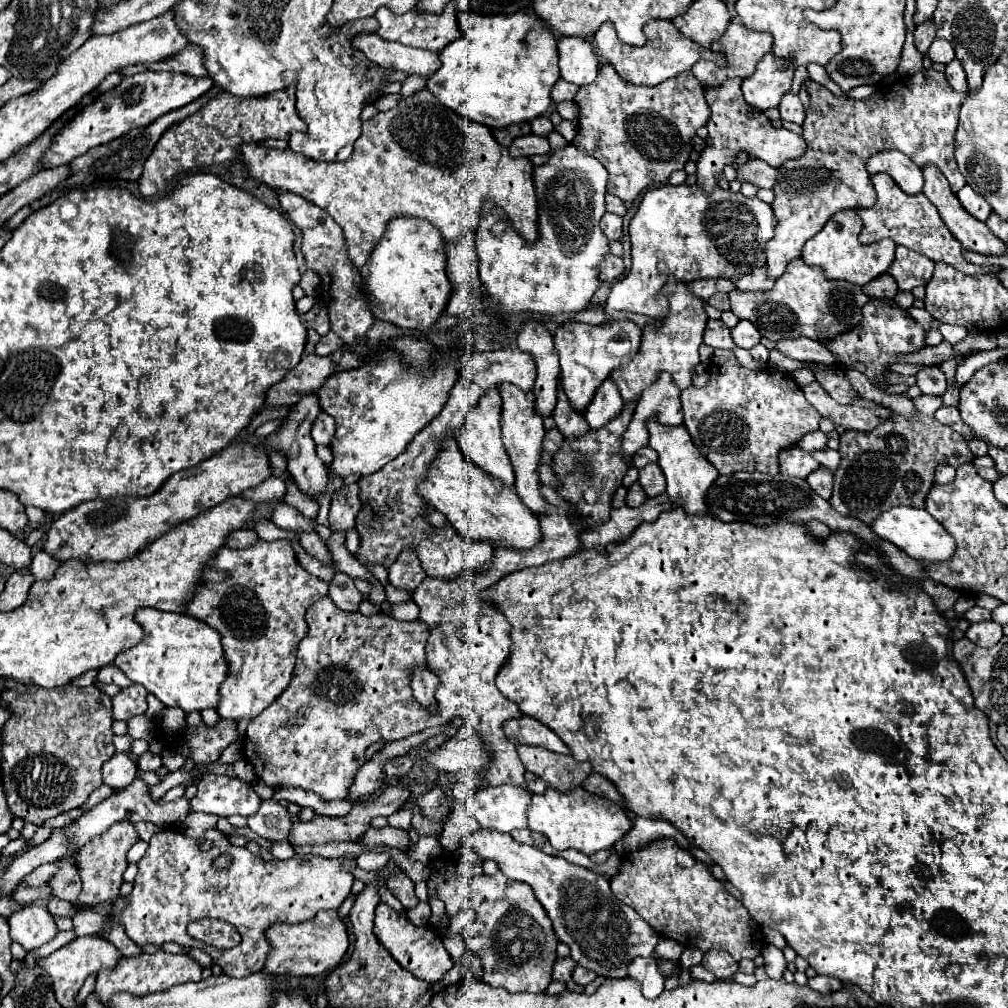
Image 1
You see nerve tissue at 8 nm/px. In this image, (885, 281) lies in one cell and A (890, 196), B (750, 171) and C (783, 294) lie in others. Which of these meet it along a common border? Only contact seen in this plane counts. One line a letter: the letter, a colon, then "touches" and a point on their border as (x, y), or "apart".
A: apart
B: apart
C: touches (864, 292)

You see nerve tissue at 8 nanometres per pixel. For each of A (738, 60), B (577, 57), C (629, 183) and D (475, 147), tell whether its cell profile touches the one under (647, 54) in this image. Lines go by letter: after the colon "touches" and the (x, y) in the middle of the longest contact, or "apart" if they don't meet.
A: touches (724, 58)
B: touches (596, 51)
C: touches (639, 84)
D: apart

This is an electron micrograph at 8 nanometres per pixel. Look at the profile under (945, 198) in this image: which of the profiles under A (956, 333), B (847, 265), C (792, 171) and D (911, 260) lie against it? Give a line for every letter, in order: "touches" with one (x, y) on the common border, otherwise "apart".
A: apart
B: apart
C: touches (942, 174)
D: apart

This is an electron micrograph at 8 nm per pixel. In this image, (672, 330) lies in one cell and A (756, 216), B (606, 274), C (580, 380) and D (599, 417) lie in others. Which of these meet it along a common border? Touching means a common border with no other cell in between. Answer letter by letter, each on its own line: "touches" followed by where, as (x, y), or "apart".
A: touches (667, 306)
B: apart
C: touches (631, 358)
D: touches (617, 389)

